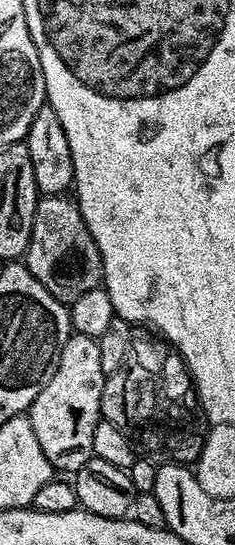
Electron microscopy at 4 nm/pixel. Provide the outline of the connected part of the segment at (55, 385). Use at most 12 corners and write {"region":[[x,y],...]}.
{"region":[[71,333],[28,411],[55,471],[92,457],[106,376]]}

